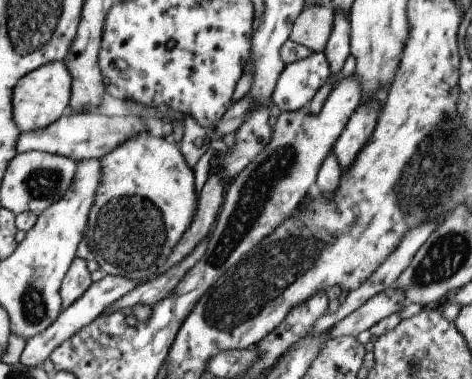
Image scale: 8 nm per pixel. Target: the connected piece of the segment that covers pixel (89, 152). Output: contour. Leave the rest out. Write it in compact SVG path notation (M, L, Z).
M95 112L71 114L59 117L55 123L45 129L21 132L19 139L17 139L17 153L39 150L65 156L79 162L109 155L117 145L125 143L127 139L137 137L139 133L149 133L149 131L145 121L139 116L133 116L133 114L131 117L107 117L107 115L95 115Z

